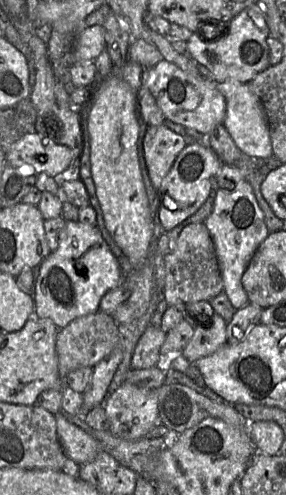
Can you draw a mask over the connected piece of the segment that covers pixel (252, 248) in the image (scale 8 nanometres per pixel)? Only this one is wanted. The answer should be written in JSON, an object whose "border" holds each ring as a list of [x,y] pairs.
{"border":[[[240,181],[234,189],[218,189],[212,212],[204,224],[213,240],[219,270],[223,281],[223,291],[232,306],[238,310],[249,303],[242,285],[242,276],[260,244],[269,235],[263,212],[256,200],[251,184]]]}

